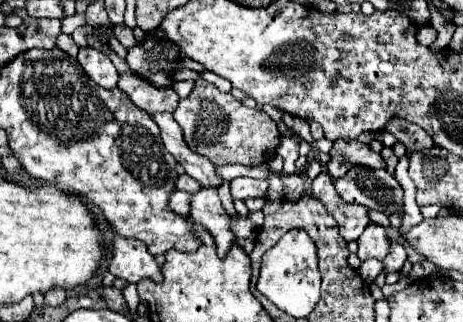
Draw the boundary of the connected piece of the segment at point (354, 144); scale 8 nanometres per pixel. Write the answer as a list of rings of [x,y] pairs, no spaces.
[[[335,140],[333,148],[329,152],[331,162],[327,164],[327,172],[331,178],[339,178],[347,172],[349,166],[353,164],[361,164],[365,168],[383,168],[385,160],[381,158],[381,154],[373,152],[367,144],[359,142],[359,140]]]

